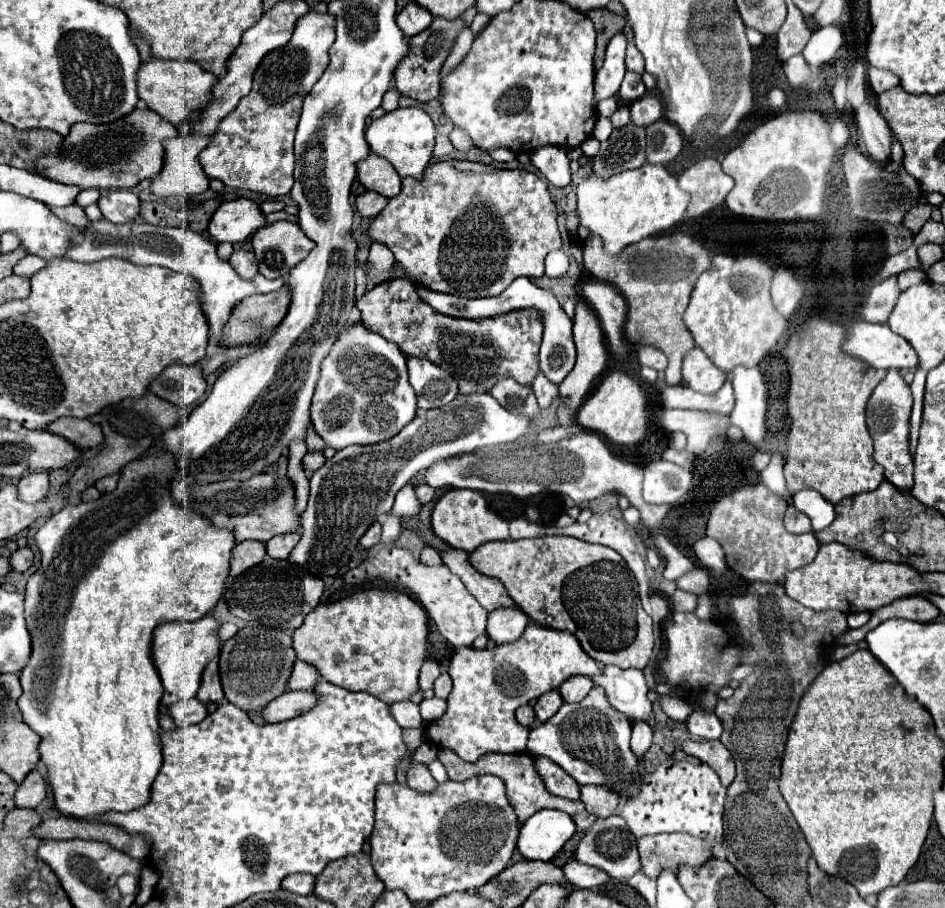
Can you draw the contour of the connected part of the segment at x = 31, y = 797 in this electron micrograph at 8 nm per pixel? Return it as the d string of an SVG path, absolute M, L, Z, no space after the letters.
M31 770L27 778L19 784L15 794L15 806L19 808L37 808L47 796L47 782L39 770Z

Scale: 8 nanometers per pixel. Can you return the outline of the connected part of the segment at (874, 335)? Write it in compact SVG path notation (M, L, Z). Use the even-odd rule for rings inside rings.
M855 322L847 328L847 340L843 344L847 354L867 362L873 368L897 368L913 370L919 366L917 352L887 324Z

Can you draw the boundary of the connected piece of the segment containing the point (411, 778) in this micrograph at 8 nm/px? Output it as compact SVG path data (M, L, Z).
M413 762L411 768L407 770L407 784L411 788L415 788L417 792L431 792L437 786L437 782L429 774L427 766L425 764L417 764L417 762Z

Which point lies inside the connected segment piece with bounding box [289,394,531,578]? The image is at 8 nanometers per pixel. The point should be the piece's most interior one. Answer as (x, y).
(348, 492)

